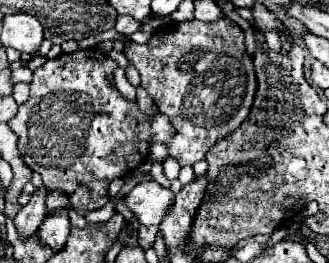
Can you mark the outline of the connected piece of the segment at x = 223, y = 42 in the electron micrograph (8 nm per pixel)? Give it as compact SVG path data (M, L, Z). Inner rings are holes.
M220 18L216 22L200 22L200 20L172 22L162 30L154 32L152 38L142 46L134 42L126 44L124 54L140 72L142 88L146 88L146 92L158 106L160 114L166 114L170 118L170 124L174 126L176 134L172 140L166 142L168 156L178 160L180 166L192 166L194 162L204 160L206 152L218 140L226 138L226 134L236 130L250 114L254 94L258 88L254 64L244 48L242 28L230 22L228 18Z

